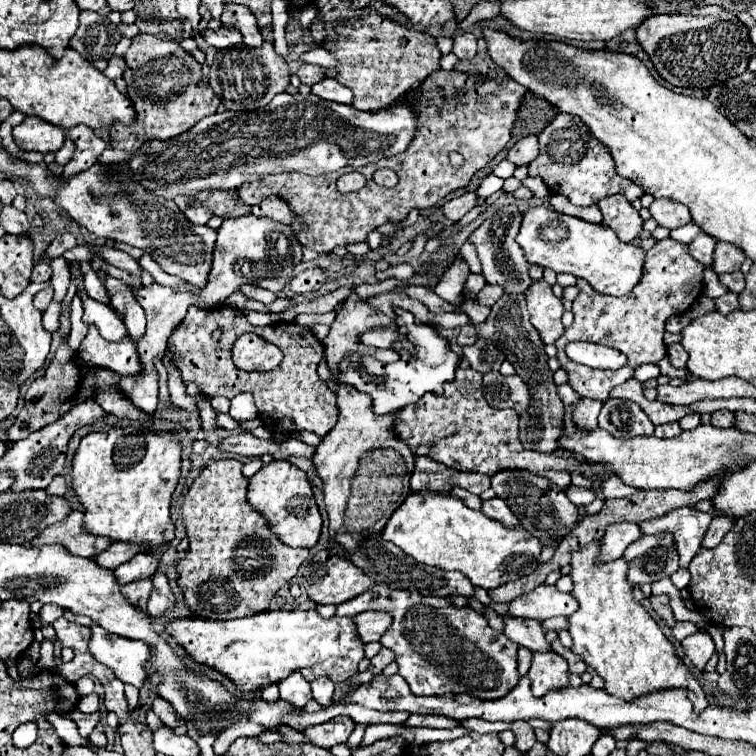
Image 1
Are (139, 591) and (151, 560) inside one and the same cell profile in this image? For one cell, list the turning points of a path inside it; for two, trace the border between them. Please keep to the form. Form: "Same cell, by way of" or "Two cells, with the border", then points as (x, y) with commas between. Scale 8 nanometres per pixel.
Two cells, with the border (120, 586), (126, 586), (126, 584), (141, 579), (151, 578)

